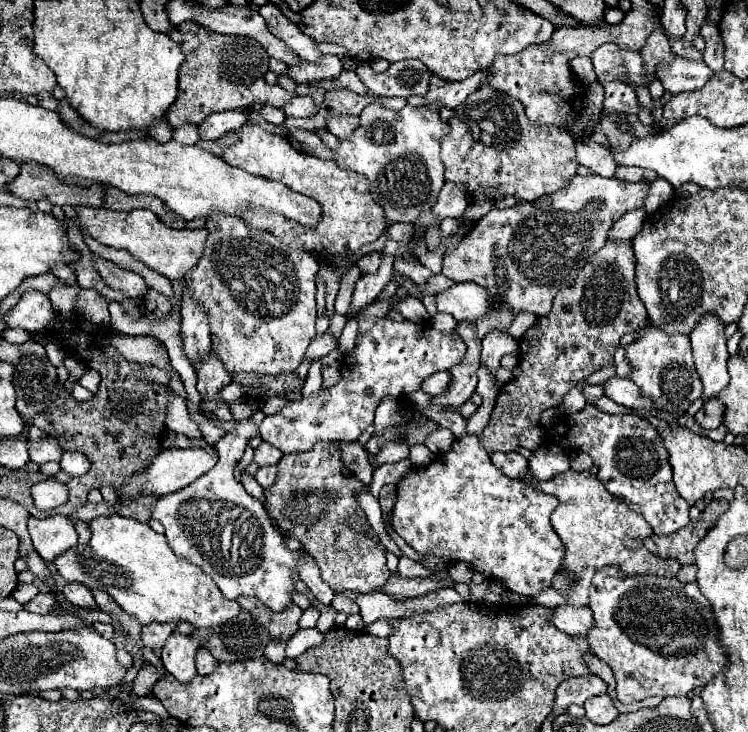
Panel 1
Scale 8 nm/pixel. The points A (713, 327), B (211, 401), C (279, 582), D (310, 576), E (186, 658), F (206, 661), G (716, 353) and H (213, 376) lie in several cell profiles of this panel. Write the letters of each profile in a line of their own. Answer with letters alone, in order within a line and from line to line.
A G
B H
C
D
E
F

